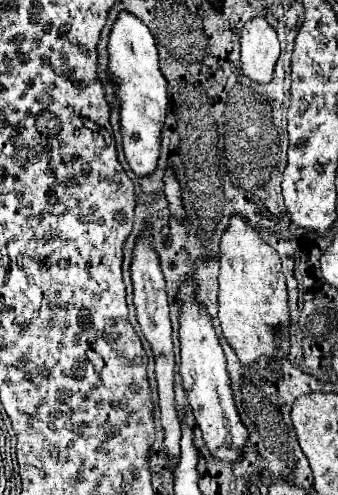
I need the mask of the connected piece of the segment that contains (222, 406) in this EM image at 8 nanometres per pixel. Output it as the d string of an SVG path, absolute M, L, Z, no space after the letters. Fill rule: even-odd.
M190 272L182 280L180 290L178 290L178 302L180 302L178 320L180 320L180 350L182 350L180 374L184 380L184 390L188 394L192 412L196 416L196 422L202 430L202 436L210 454L232 464L240 460L248 432L238 418L232 390L230 390L230 378L226 372L226 358L222 354L222 346L214 332L212 318L208 316L208 310L204 310L204 306L198 302L198 294L196 294L198 284L194 276L196 272Z

